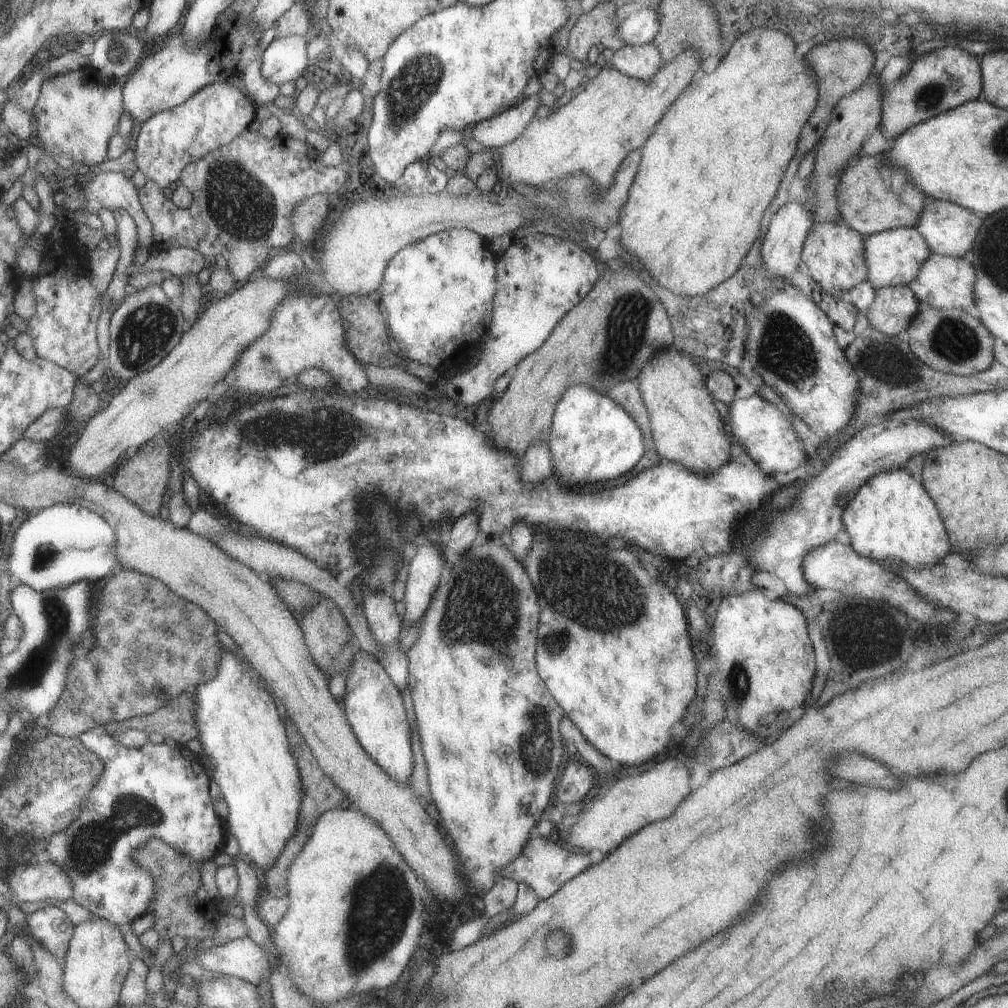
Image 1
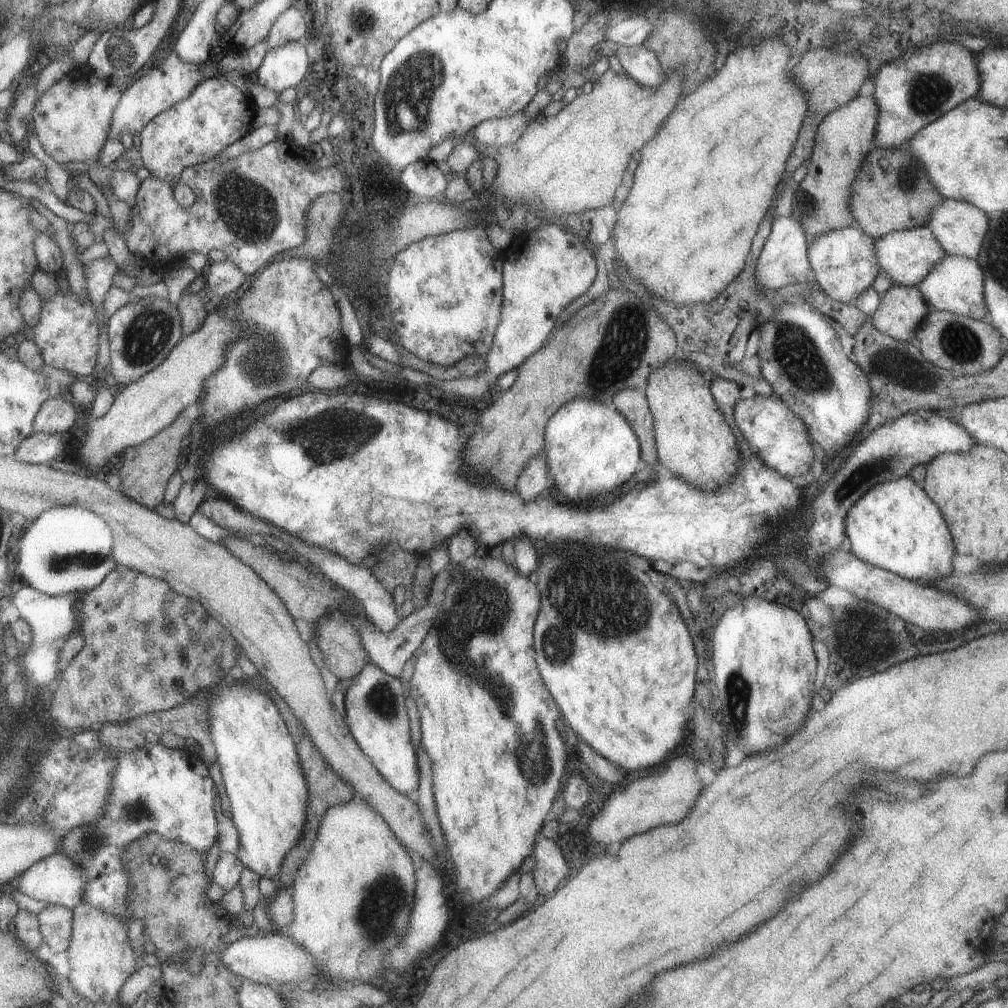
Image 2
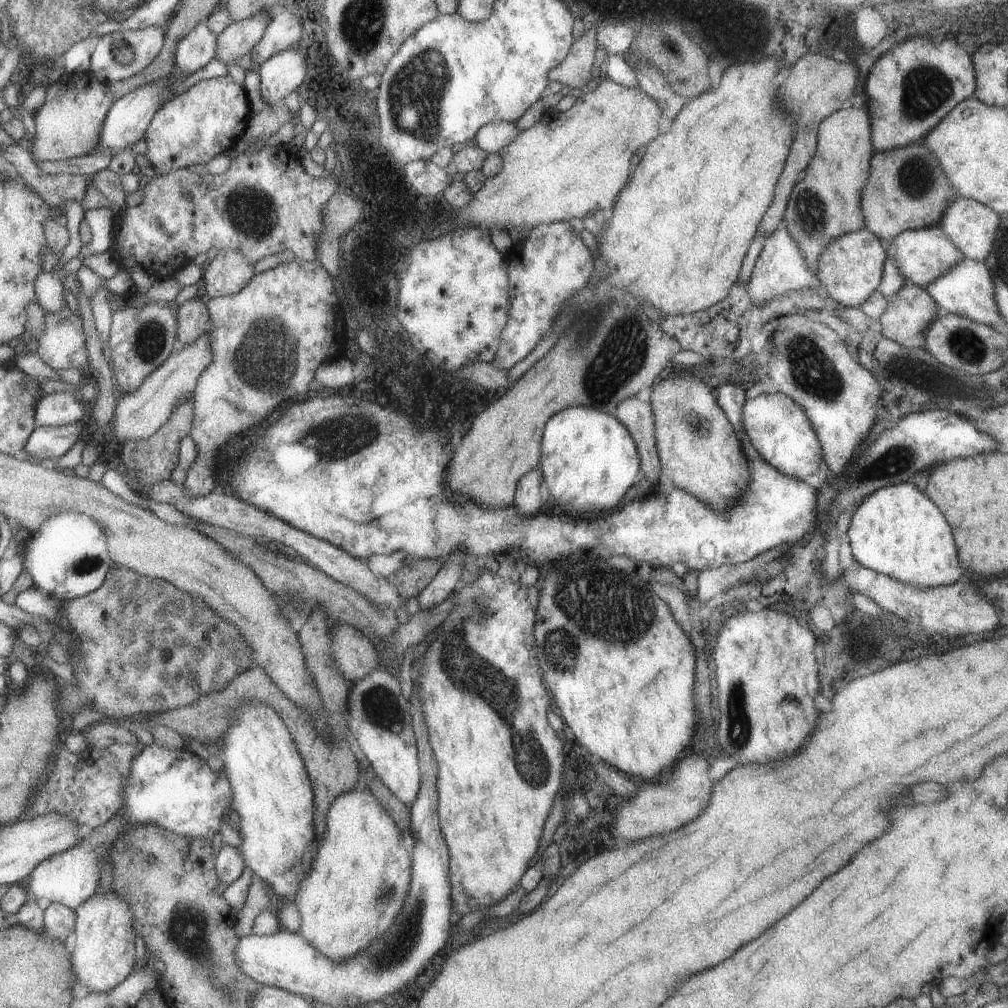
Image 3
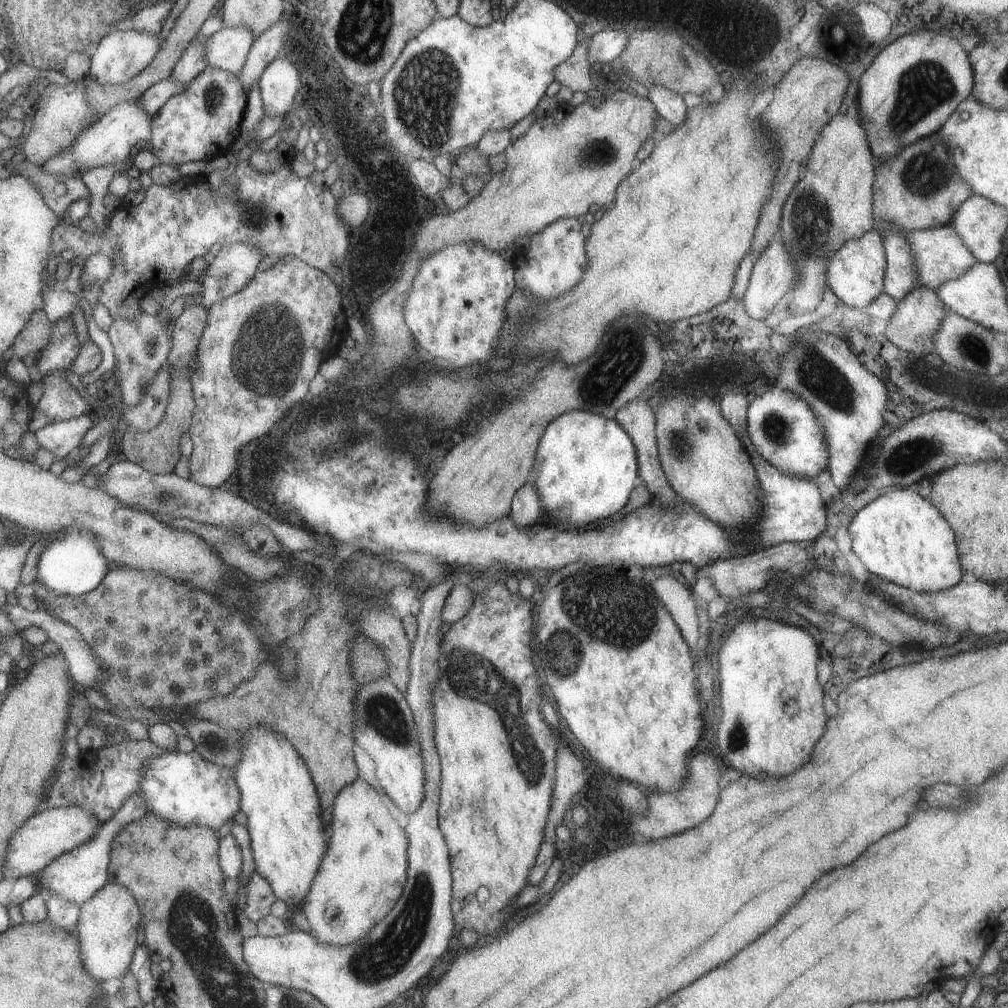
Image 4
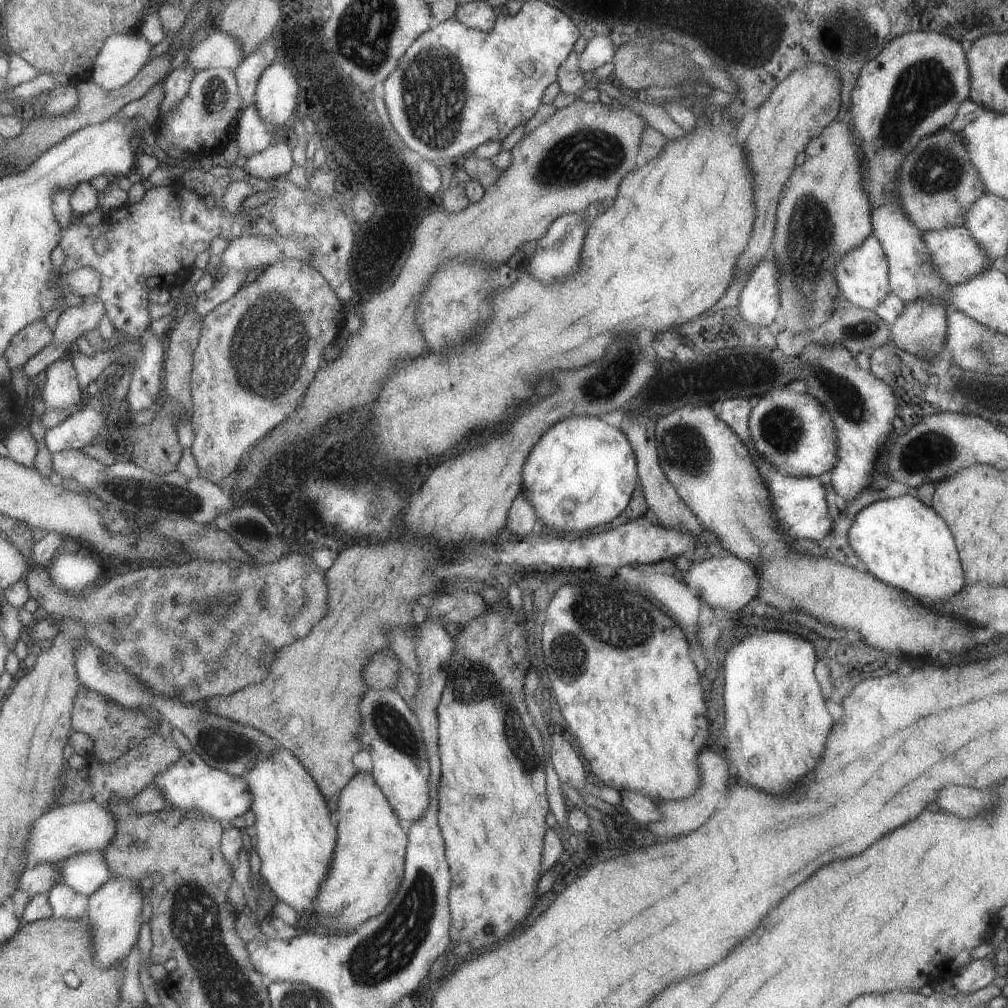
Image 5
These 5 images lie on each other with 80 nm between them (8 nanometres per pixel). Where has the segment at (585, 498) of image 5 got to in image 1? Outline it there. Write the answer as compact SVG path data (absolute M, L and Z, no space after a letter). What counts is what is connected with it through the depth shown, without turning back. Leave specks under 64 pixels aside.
M586 385L565 389L554 408L546 443L553 460L553 474L566 489L574 486L591 489L621 478L637 464L648 447L629 414L607 394L595 392Z

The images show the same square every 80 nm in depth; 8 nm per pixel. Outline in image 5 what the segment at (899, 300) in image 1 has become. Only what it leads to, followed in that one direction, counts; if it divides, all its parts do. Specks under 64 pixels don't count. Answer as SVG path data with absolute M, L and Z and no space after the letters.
M917 299L905 303L901 314L889 325L890 342L898 349L924 361L932 361L937 355L945 355L946 308L940 303Z

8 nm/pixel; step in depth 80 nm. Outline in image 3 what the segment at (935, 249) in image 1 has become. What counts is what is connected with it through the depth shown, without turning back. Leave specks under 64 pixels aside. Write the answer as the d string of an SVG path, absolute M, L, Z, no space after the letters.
M959 197L944 208L937 226L941 227L943 234L949 237L950 242L964 257L984 261L988 253L993 250L999 220L999 215L989 206L973 199Z

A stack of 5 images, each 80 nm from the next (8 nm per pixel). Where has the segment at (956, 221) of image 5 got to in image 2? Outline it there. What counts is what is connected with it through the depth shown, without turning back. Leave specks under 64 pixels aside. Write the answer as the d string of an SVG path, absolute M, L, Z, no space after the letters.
M908 146L882 149L875 147L868 152L862 160L855 180L852 182L852 195L850 209L857 223L856 226L876 239L893 231L914 229L923 226L928 221L932 208L943 200L941 193L933 186L927 173L922 169L922 164L908 151Z

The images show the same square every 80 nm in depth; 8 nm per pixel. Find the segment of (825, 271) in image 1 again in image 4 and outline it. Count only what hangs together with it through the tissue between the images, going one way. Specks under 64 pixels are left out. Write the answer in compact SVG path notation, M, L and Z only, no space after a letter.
M869 231L858 239L846 240L834 252L826 268L826 283L839 301L863 310L883 293L885 267L882 238L877 231Z

